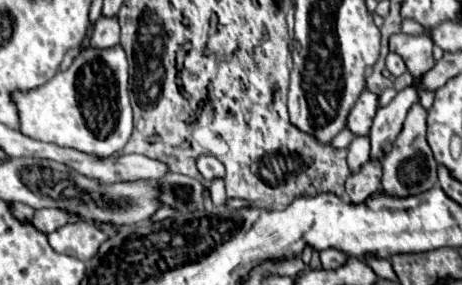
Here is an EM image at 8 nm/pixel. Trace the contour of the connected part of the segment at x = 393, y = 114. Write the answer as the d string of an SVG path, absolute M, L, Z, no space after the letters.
M405 87L401 93L397 93L397 97L387 105L377 109L377 115L373 119L373 127L371 127L371 159L379 159L383 161L383 157L387 155L387 151L391 151L393 141L397 139L403 121L407 117L407 111L411 109L413 103L417 103L417 91L415 87Z

